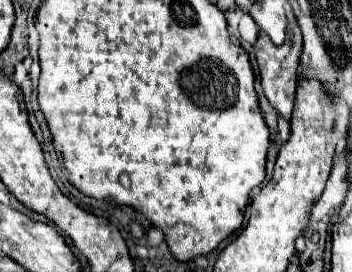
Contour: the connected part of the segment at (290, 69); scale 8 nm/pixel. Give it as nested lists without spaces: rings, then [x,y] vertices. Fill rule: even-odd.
[[[290,19],[288,31],[286,31],[286,43],[282,47],[276,47],[270,39],[266,39],[264,33],[260,33],[254,51],[256,51],[258,69],[260,69],[260,77],[262,77],[262,89],[264,89],[266,99],[286,121],[290,121],[290,115],[294,109],[296,83],[298,83],[298,61],[302,55],[302,33],[300,33],[298,23],[294,19]]]

